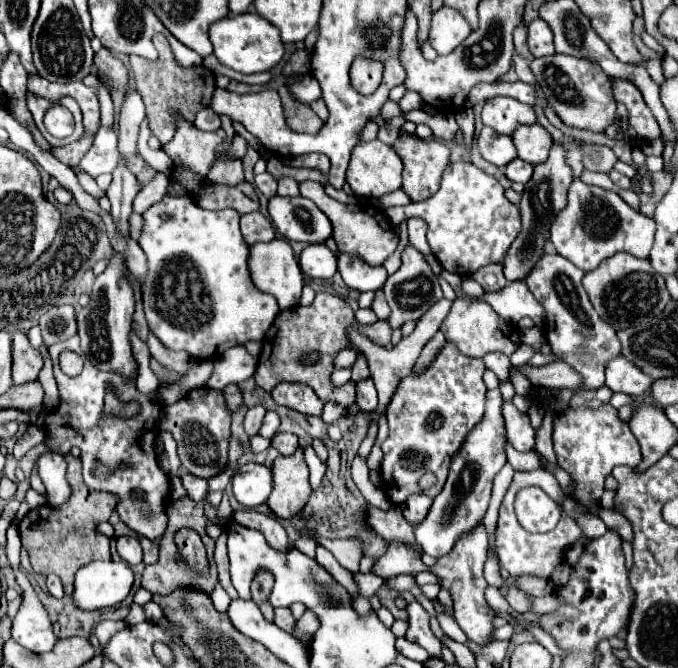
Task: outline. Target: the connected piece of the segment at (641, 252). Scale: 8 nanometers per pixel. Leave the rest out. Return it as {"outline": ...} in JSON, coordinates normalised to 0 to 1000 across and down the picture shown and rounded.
{"outline":[[[847,269],[838,284],[838,308],[814,335],[814,365],[823,380],[847,392],[861,407],[876,404],[888,389],[909,377],[926,377],[938,386],[956,386],[962,374],[968,335],[947,317],[932,314],[909,287],[867,278],[858,269]]]}

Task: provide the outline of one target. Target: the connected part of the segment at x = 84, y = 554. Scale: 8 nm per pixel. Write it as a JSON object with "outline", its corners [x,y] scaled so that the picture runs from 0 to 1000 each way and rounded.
{"outline":[[[106,680],[94,683],[100,692],[100,725],[106,740],[97,754],[80,757],[59,757],[44,763],[29,781],[27,796],[32,805],[32,817],[41,823],[44,844],[56,859],[83,859],[94,874],[94,886],[109,886],[109,859],[133,844],[136,838],[162,838],[162,805],[150,802],[142,787],[162,775],[171,763],[171,746],[159,737],[139,737],[121,719],[121,692]]]}

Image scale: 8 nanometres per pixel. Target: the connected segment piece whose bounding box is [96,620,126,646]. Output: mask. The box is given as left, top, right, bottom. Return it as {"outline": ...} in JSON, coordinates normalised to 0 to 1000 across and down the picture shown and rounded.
{"outline":[[[145,931],[142,934],[142,955],[147,958],[147,964],[153,967],[159,958],[162,958],[162,952],[165,949],[171,949],[174,943],[180,943],[186,934],[183,931]]]}

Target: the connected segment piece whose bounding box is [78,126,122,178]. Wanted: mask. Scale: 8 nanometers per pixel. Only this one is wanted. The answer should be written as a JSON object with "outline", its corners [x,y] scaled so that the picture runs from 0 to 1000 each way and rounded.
{"outline":[[[147,192],[139,210],[139,222],[127,231],[127,237],[115,246],[118,251],[124,251],[136,266],[142,266],[145,260],[153,257],[165,257],[168,251],[174,251],[177,246],[177,228],[174,228],[174,213],[165,207],[165,201],[171,201],[168,195],[159,192]]]}

